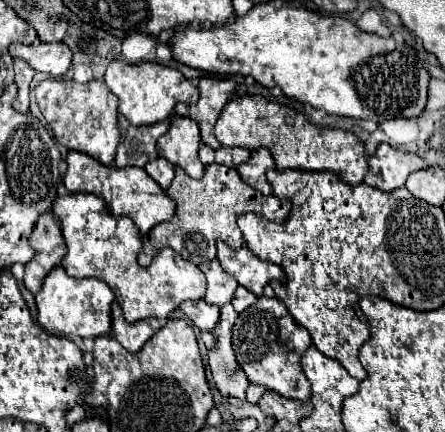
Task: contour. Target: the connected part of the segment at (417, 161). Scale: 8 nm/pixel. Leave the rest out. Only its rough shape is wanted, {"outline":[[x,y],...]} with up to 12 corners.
{"outline":[[380,143],[364,183],[394,191],[424,169],[416,153]]}

